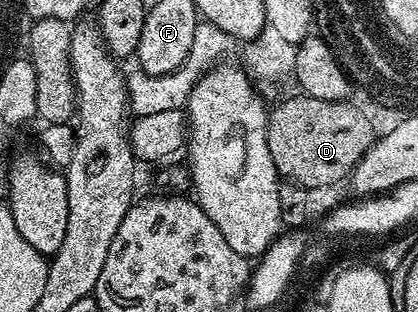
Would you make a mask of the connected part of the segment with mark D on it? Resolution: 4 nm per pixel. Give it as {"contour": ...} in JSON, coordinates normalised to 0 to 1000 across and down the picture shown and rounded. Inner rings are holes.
{"contour":[[[730,308],[684,314],[665,343],[644,356],[636,385],[641,436],[641,487],[651,487],[651,513],[660,526],[667,561],[677,574],[708,583],[737,603],[768,596],[806,596],[835,574],[837,548],[880,487],[880,474],[900,452],[900,426],[885,391],[844,340],[844,324],[797,327],[794,321],[756,321]]]}

